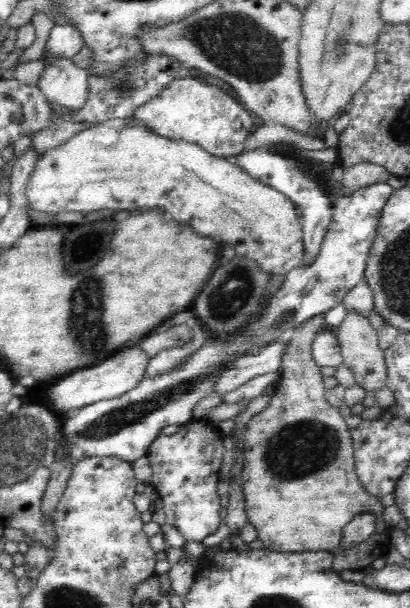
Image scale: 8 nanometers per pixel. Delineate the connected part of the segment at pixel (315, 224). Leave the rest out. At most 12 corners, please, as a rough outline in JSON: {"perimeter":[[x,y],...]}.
{"perimeter":[[270,150],[235,162],[302,212],[303,262],[314,262],[333,213],[314,170]]}

